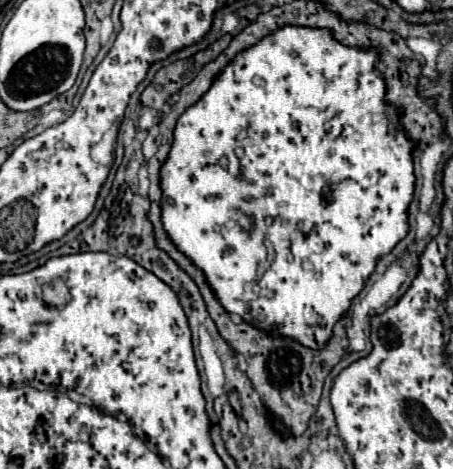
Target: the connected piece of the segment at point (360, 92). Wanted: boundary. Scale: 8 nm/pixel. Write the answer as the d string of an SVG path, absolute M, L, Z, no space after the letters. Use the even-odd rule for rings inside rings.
M284 26L282 30L262 38L256 46L240 52L228 66L226 70L214 80L212 88L202 96L200 102L196 102L194 106L190 106L180 118L178 118L178 124L176 124L176 130L174 130L174 142L172 142L172 150L168 154L168 160L164 162L162 166L162 222L164 222L164 228L168 232L168 236L172 238L172 242L178 246L180 252L184 252L200 270L204 270L206 274L206 280L210 284L210 288L216 292L216 298L220 300L220 304L226 308L226 312L230 314L240 314L242 320L246 322L252 322L252 318L256 316L262 316L264 322L258 322L256 326L262 328L262 330L268 330L272 332L274 336L288 336L288 338L294 338L298 340L300 344L308 346L308 348L324 348L326 342L330 340L330 334L332 334L332 326L346 314L346 310L350 308L352 304L352 298L364 288L364 282L366 278L374 272L374 266L376 266L376 260L378 256L382 254L388 254L406 234L408 234L408 206L412 202L412 194L414 194L414 162L412 162L412 150L414 150L414 142L408 140L404 136L404 130L398 122L398 114L400 110L396 106L390 106L386 104L384 100L384 92L386 92L386 82L376 74L376 60L378 60L378 50L358 50L358 48L350 48L350 46L342 46L340 42L336 42L330 34L330 30L324 30L324 28L296 28L296 26ZM246 196L252 196L254 200L248 202Z

